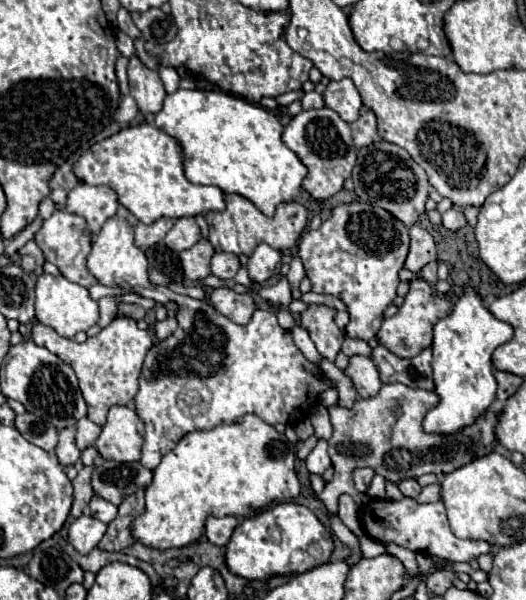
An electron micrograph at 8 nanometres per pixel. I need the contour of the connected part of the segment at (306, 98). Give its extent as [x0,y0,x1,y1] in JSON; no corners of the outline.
[300,92,324,110]

